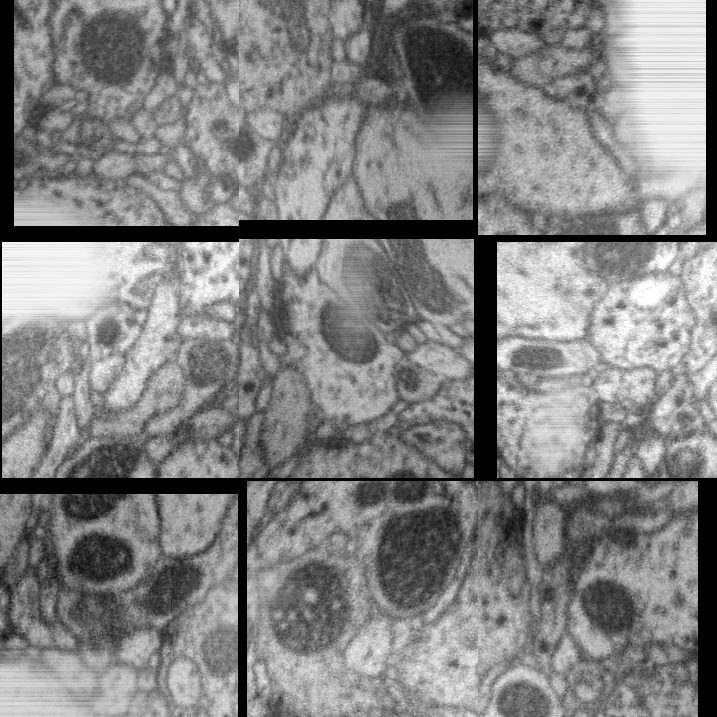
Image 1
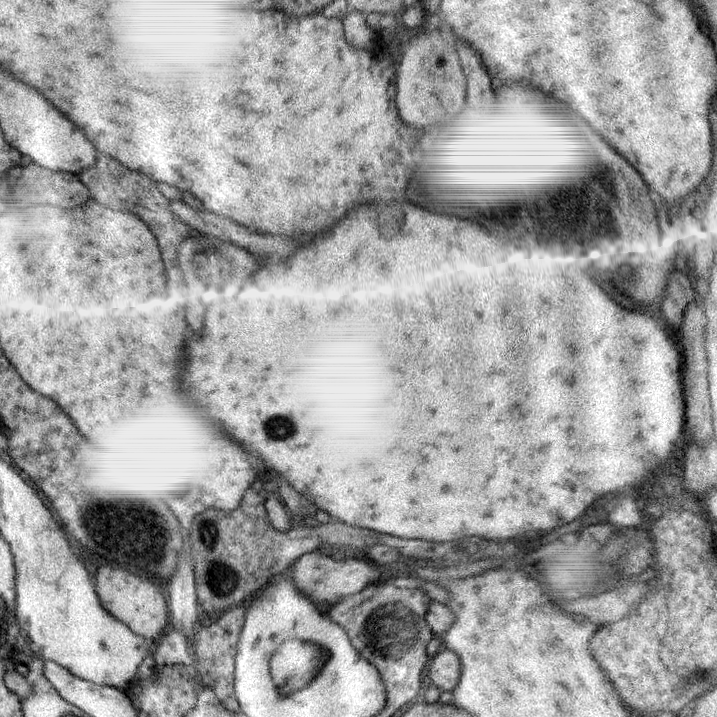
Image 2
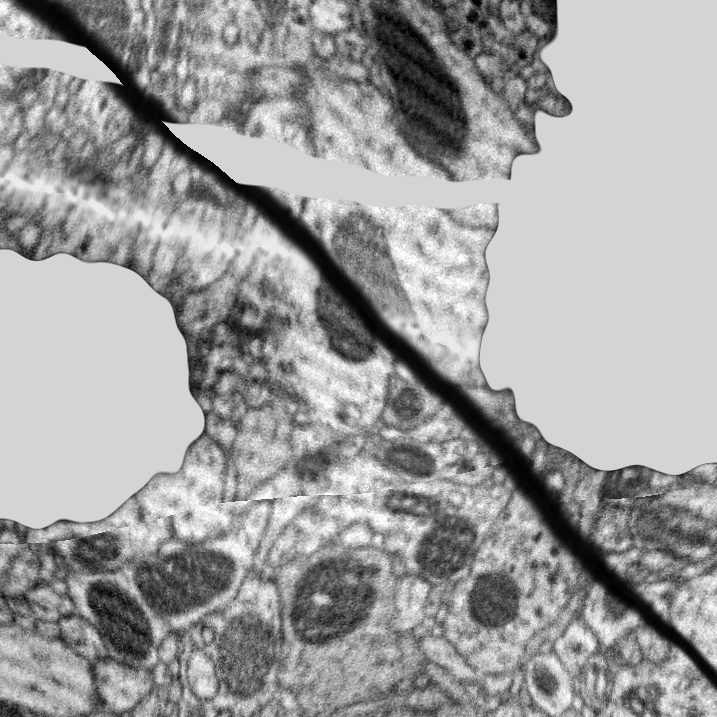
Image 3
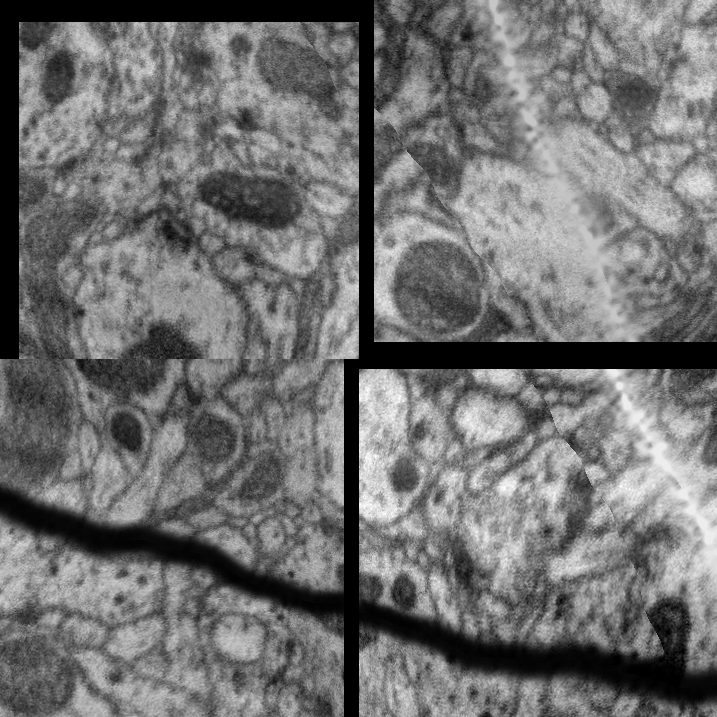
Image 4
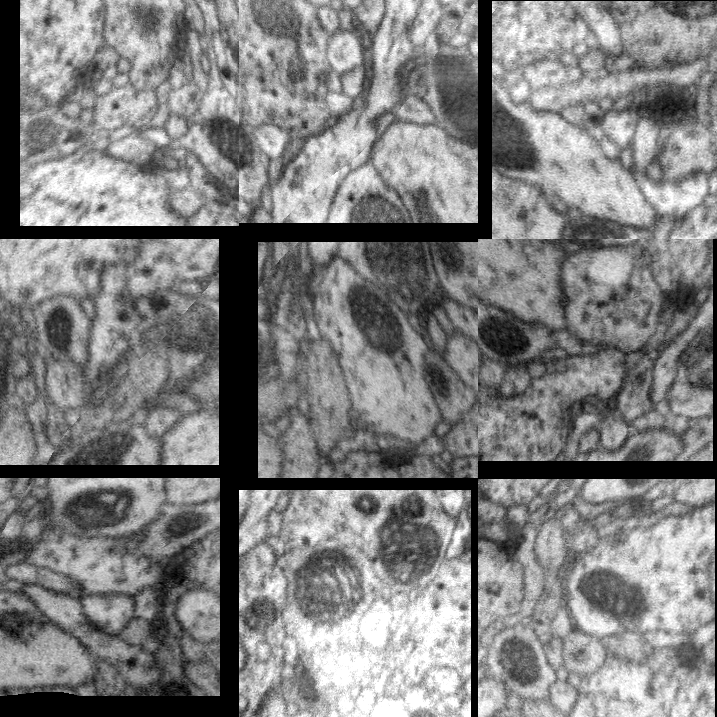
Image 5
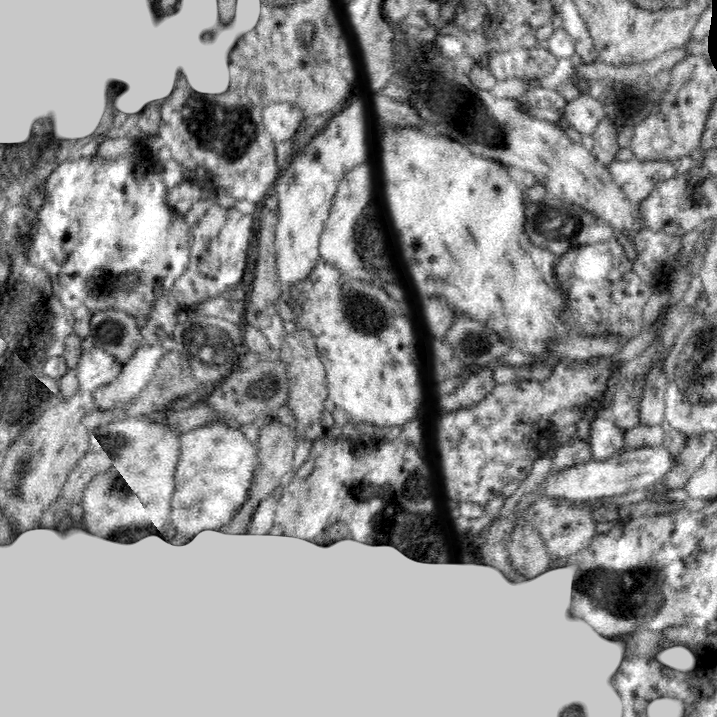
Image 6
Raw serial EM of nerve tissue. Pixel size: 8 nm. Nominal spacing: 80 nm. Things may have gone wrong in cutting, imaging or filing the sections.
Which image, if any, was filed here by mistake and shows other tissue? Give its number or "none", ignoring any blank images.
2

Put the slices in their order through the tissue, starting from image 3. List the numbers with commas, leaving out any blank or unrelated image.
3, 1, 5, 6, 4

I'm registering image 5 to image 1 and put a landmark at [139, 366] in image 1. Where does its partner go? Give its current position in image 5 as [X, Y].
[95, 364]

